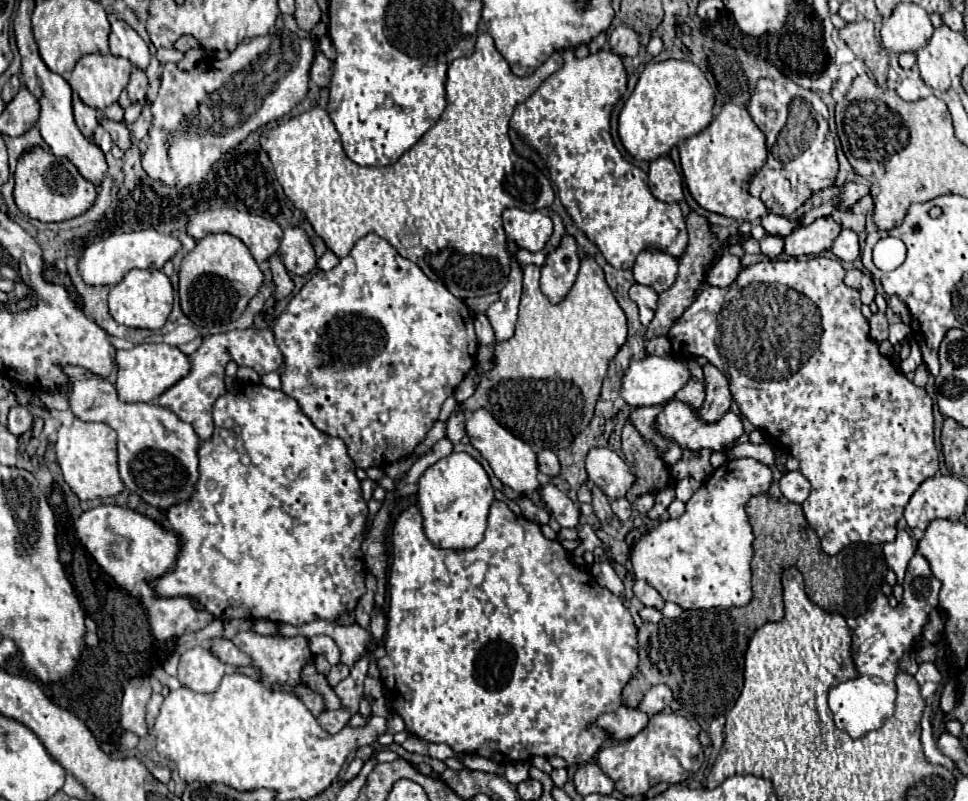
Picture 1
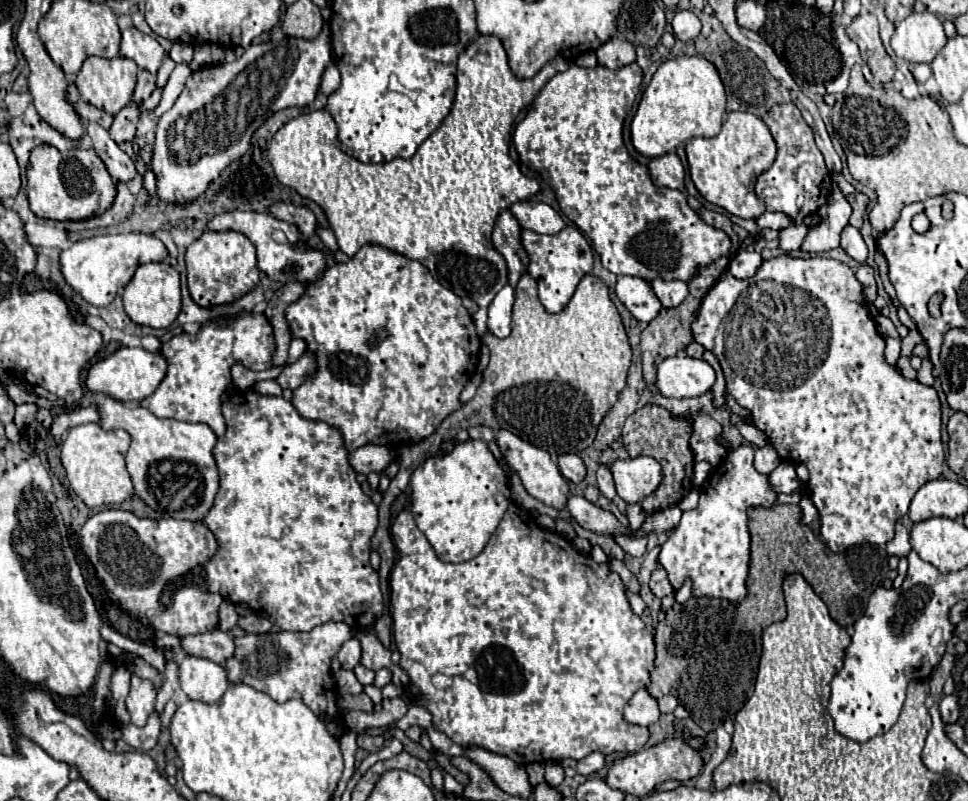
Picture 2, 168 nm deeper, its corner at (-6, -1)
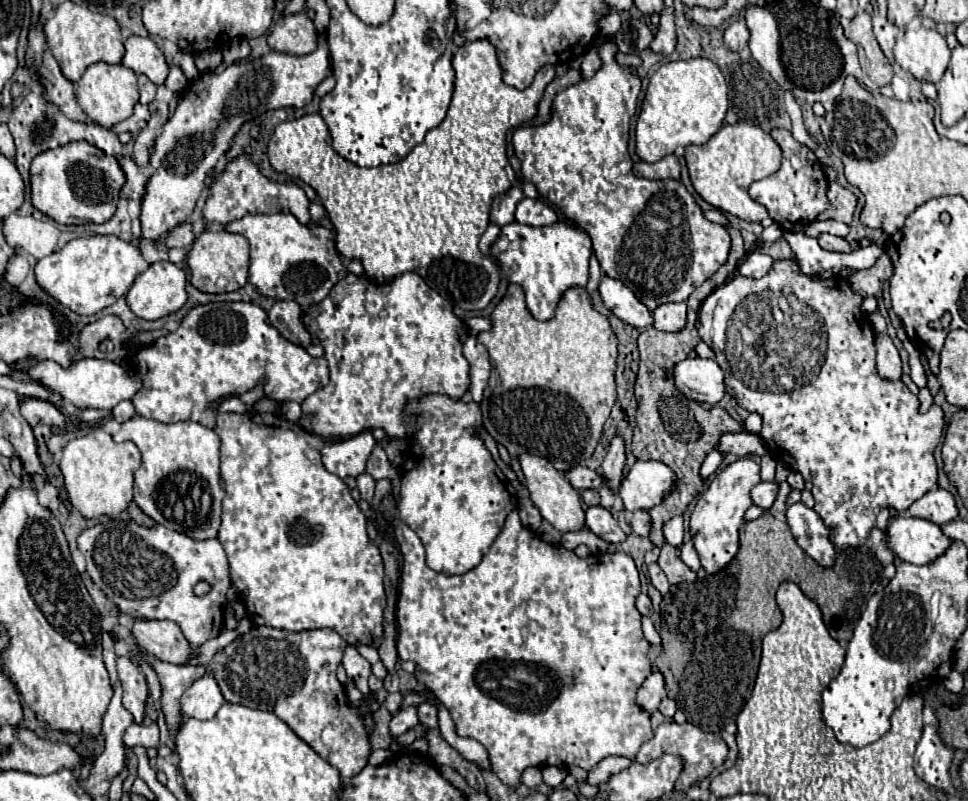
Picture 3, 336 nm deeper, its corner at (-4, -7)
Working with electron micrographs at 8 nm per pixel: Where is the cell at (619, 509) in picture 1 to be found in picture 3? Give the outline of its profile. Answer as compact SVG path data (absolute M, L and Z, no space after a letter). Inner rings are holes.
M638 510L634 512L632 520L630 520L630 526L632 526L632 532L638 534L638 536L648 536L648 530L650 530L650 516L646 510Z

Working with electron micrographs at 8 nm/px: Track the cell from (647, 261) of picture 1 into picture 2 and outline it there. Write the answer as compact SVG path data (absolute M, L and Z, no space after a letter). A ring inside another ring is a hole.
M654 280L652 288L654 288L654 294L658 296L658 300L664 308L676 308L688 296L688 286L680 280L672 280L672 282Z

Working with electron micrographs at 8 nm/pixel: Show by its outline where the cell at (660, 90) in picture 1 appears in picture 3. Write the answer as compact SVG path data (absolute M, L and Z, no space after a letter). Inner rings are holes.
M690 58L690 60L668 62L660 66L650 78L650 84L640 108L640 116L638 116L638 126L636 126L636 154L644 162L658 162L660 158L672 154L678 146L706 144L720 130L726 110L728 110L728 88L722 72L712 60Z

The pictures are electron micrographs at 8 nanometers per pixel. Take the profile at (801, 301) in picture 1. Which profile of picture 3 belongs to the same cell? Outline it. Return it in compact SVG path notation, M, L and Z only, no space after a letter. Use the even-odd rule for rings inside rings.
M776 260L776 262L772 264L772 270L770 270L764 278L752 280L752 278L744 278L744 276L736 274L736 276L730 278L726 284L722 284L720 288L716 288L706 300L704 300L704 304L702 304L702 308L700 308L700 314L698 314L698 322L700 322L700 324L698 324L698 334L700 334L700 340L706 342L706 330L708 330L708 332L710 332L710 336L708 336L710 348L716 350L718 354L724 354L724 356L726 356L726 364L728 364L728 368L726 368L726 372L724 372L724 374L726 374L726 378L724 378L724 382L726 382L726 392L728 392L732 398L736 398L738 406L746 408L748 412L758 412L758 414L762 416L762 432L760 432L760 438L766 442L766 448L768 448L780 462L784 462L784 464L792 466L792 470L800 472L800 474L804 476L804 480L810 480L810 482L812 482L812 496L814 496L814 500L816 500L814 510L820 514L820 518L822 518L824 524L828 526L828 530L830 530L830 540L832 540L832 544L834 544L836 548L842 548L842 546L862 546L862 544L866 544L868 534L870 534L870 530L876 526L876 516L878 516L878 512L880 512L882 508L890 508L890 510L896 510L896 512L906 512L914 500L922 498L928 490L932 490L932 488L938 484L938 468L936 468L936 460L934 460L934 450L936 450L936 446L938 446L938 442L940 442L940 438L942 438L942 430L940 430L940 414L942 414L942 408L940 408L938 404L932 404L932 408L930 408L926 414L920 414L920 400L918 400L916 394L912 394L912 392L908 390L908 386L906 386L904 382L898 382L898 380L894 382L894 380L886 380L886 378L880 378L880 376L878 376L878 370L876 370L876 346L874 346L874 336L872 336L874 330L872 330L868 318L862 314L862 308L860 308L860 306L862 306L862 296L856 294L856 290L852 290L852 286L850 286L842 276L812 278L812 276L806 276L806 274L798 272L798 266L796 266L794 260ZM706 300L716 300L716 308L714 308L714 312L712 312L712 326L706 326L706 320L708 320L708 318L706 318Z

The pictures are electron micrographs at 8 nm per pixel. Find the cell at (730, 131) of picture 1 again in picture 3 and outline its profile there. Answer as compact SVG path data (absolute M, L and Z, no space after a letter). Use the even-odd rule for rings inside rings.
M736 122L722 126L706 144L686 148L686 164L694 190L714 208L734 214L746 222L760 222L768 216L764 206L758 206L748 196L748 186L754 180L766 178L780 168L780 146L772 136L754 124Z

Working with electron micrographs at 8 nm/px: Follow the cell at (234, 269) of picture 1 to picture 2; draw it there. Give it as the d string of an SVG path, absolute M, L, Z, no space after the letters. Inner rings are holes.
M206 230L194 244L186 250L186 270L188 270L188 288L192 300L198 306L214 306L224 302L234 302L258 284L256 268L256 248L242 234L234 230L212 232Z

